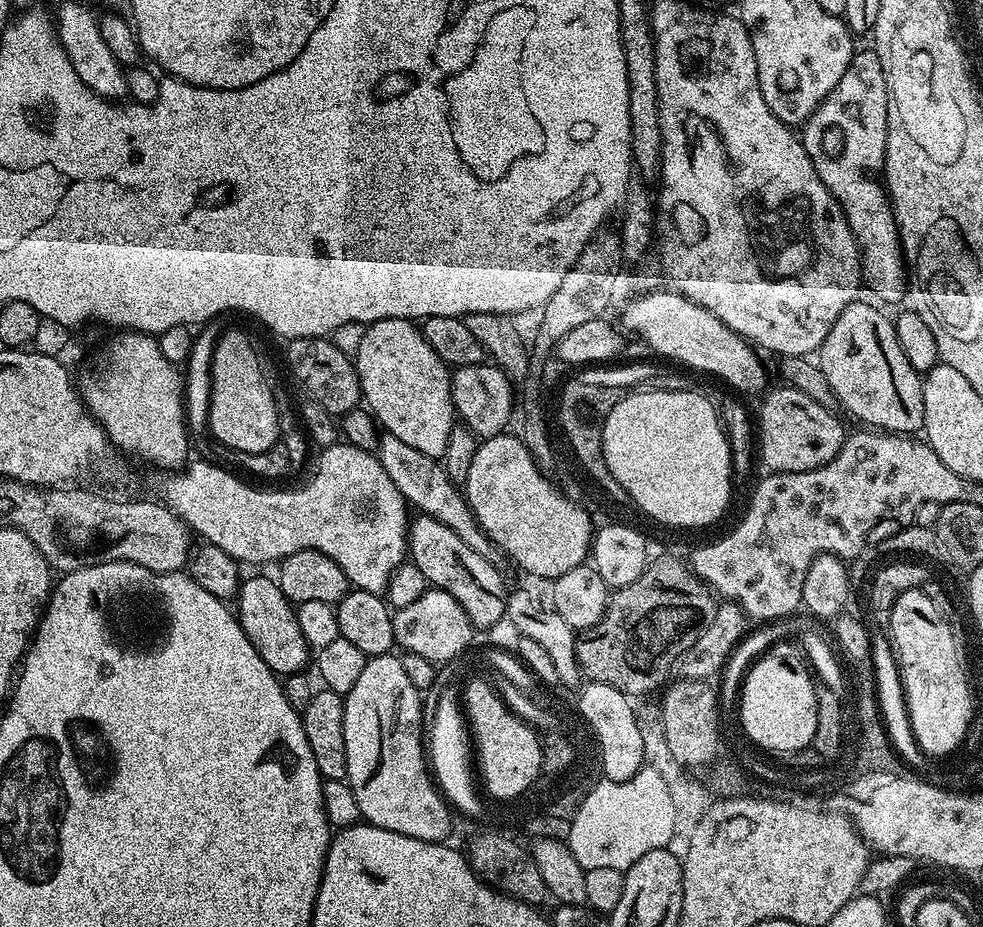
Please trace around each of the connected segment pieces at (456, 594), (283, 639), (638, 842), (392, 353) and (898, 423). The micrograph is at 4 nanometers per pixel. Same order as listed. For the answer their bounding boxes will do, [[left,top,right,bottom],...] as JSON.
[[408,515,509,629],[234,575,310,678],[566,766,678,870],[354,318,456,457],[818,302,924,434]]

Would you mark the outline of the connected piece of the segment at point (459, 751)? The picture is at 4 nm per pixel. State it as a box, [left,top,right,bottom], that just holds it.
[428,687,476,818]

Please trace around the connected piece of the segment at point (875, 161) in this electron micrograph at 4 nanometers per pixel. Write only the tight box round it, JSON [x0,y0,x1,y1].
[802,51,910,304]

